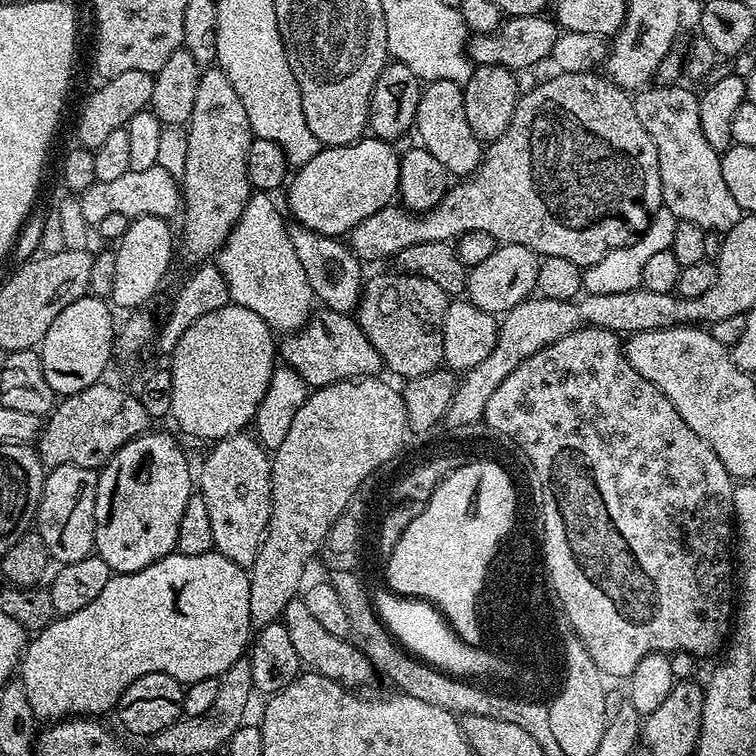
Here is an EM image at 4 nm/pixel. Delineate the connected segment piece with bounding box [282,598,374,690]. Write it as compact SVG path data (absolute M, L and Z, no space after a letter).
M295 598L286 606L282 615L282 622L290 634L294 650L298 654L301 665L307 671L316 672L331 680L336 680L344 687L360 690L363 684L368 684L374 675L374 667L366 654L355 647L351 639L329 634L306 610L306 602L302 598Z

